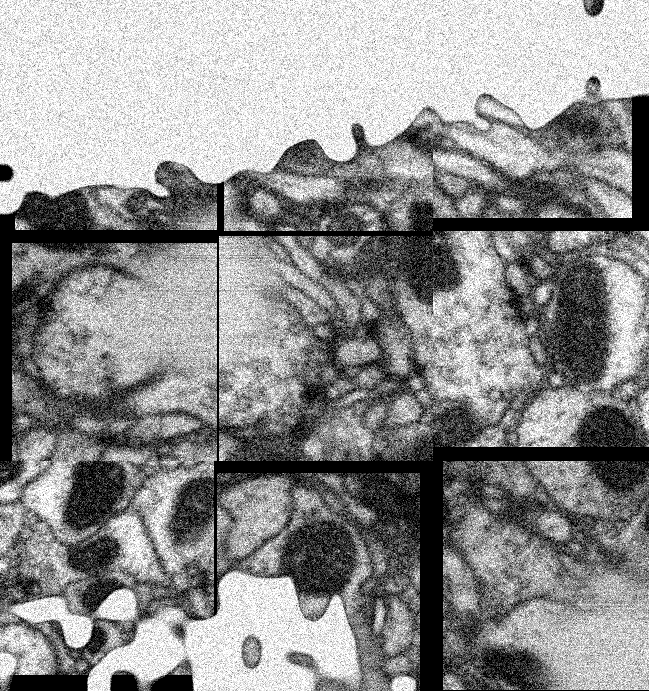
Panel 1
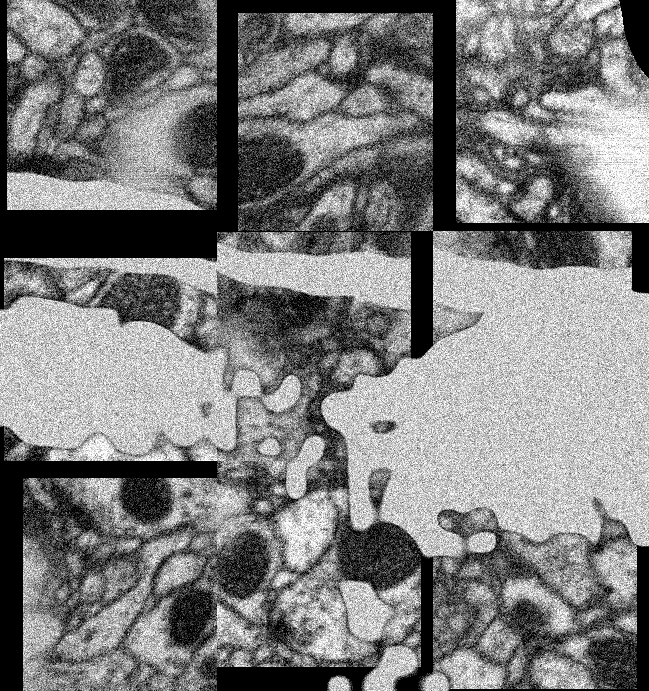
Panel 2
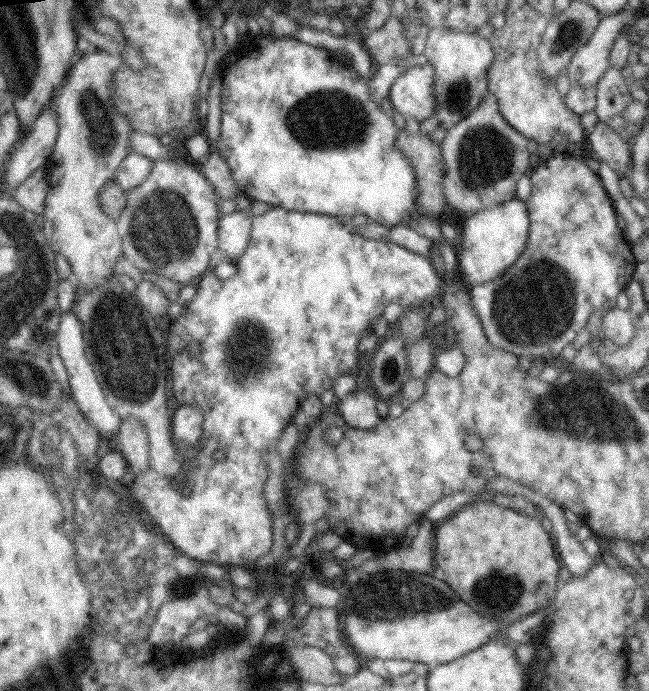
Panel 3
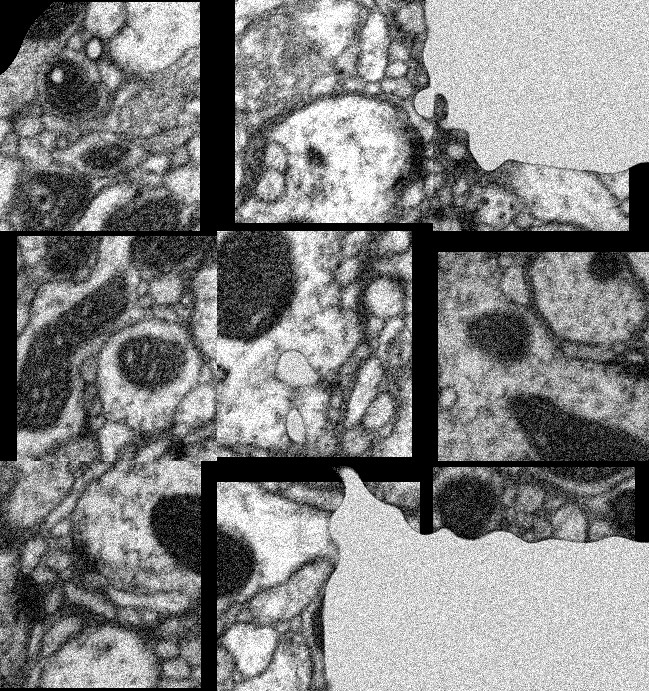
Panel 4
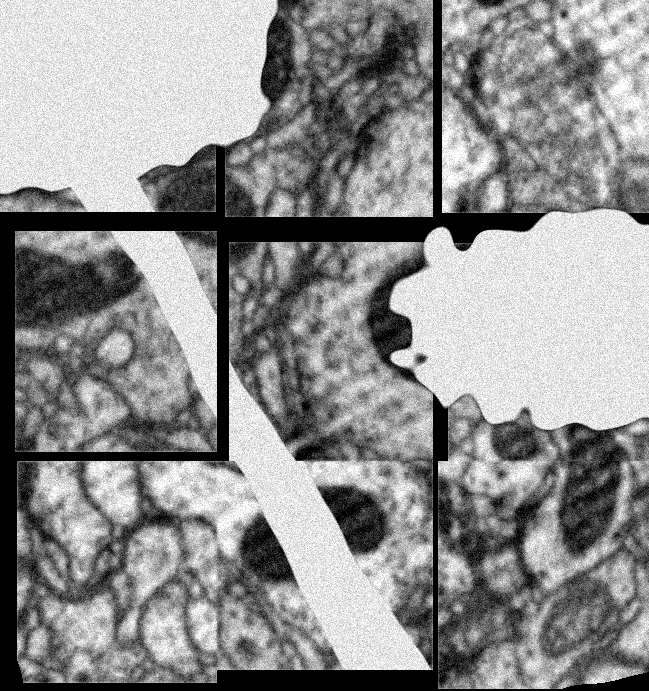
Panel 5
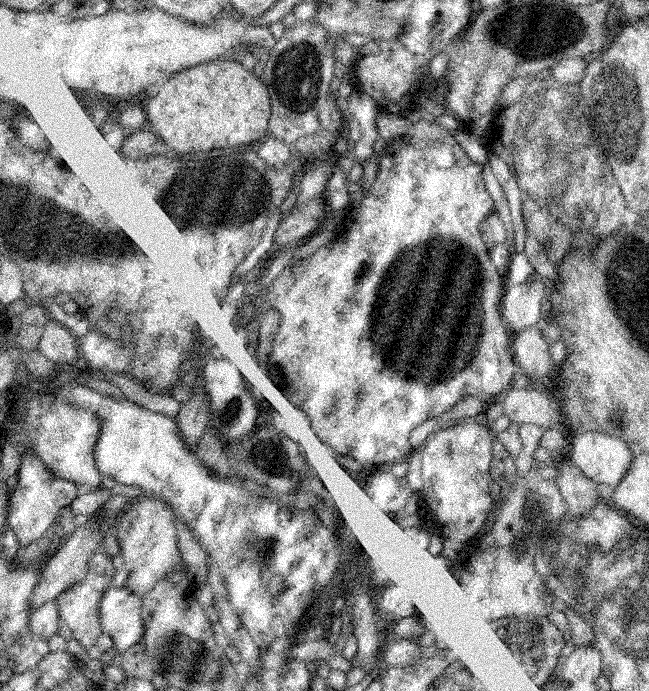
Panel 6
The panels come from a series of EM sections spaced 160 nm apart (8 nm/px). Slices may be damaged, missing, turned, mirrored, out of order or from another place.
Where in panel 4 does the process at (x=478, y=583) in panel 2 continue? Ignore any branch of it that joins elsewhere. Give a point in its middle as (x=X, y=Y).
(x=569, y=521)

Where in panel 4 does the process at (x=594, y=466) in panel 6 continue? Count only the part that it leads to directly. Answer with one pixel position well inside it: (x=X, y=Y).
(x=32, y=241)

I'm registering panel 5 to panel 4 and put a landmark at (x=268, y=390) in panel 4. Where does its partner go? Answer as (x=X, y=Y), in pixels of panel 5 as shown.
(x=362, y=404)

